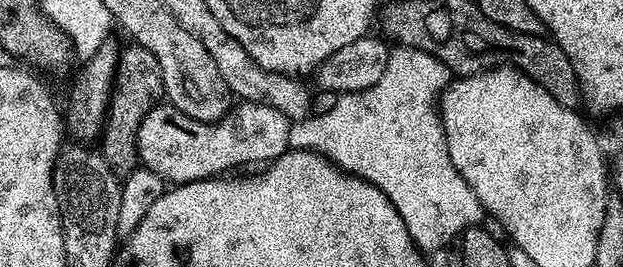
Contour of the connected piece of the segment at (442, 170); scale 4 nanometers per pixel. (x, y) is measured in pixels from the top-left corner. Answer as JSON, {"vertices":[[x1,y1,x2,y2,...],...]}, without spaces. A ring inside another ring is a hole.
{"vertices":[[396,45,388,52,386,73,382,73,370,89,338,95,338,105,334,105,334,109,313,114,298,127,301,148,328,156,349,175,356,175,382,189,394,209,398,209,410,237,421,249,444,247,452,238,453,242,463,235,466,228,483,224,486,219,484,206,450,161,450,149,438,110,440,95,449,82,448,66,442,61,430,53,422,53,422,49]]}

